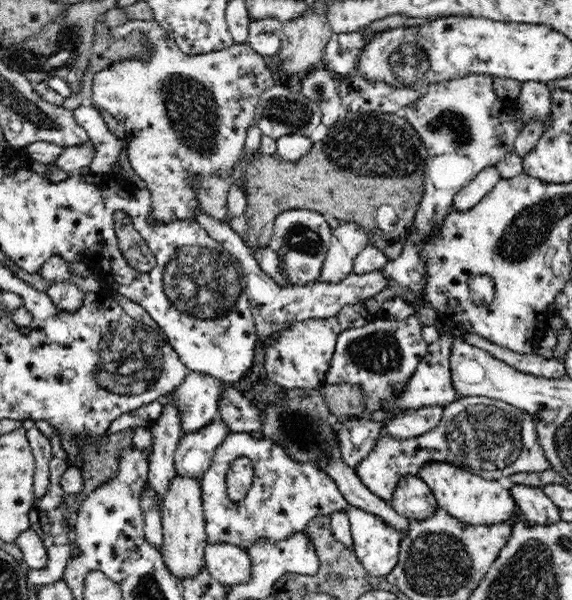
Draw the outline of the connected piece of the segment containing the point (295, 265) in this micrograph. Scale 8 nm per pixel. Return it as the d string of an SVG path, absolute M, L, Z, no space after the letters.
M291 209L275 217L274 232L268 247L282 258L288 284L308 285L319 278L332 237L332 229L322 214L305 209Z

